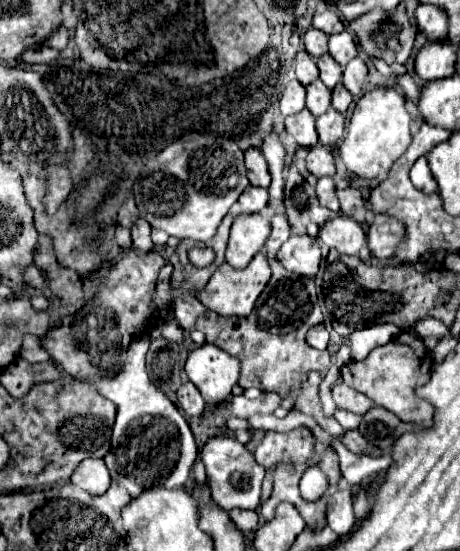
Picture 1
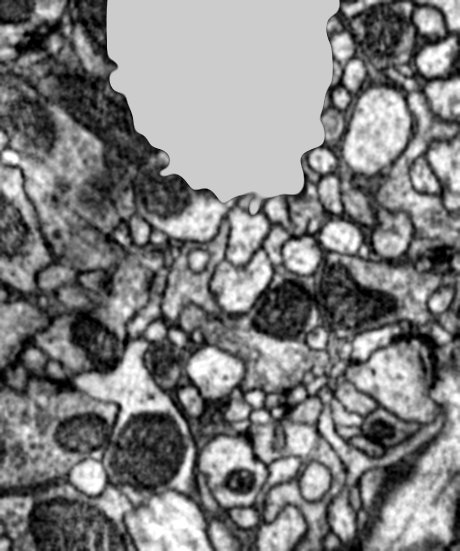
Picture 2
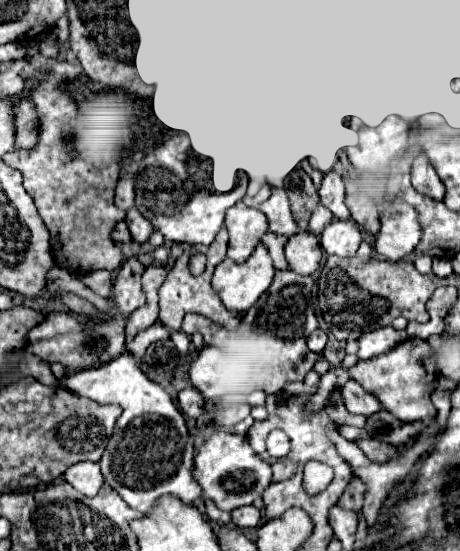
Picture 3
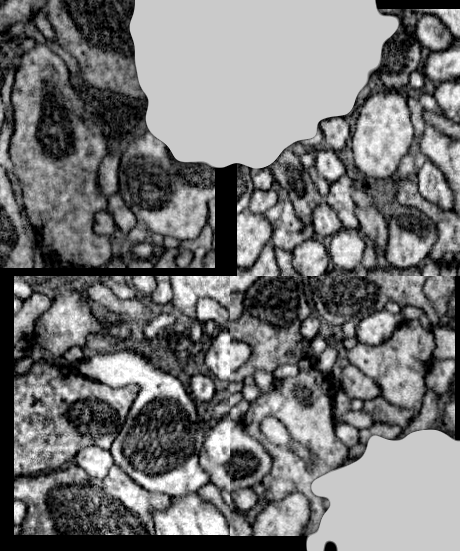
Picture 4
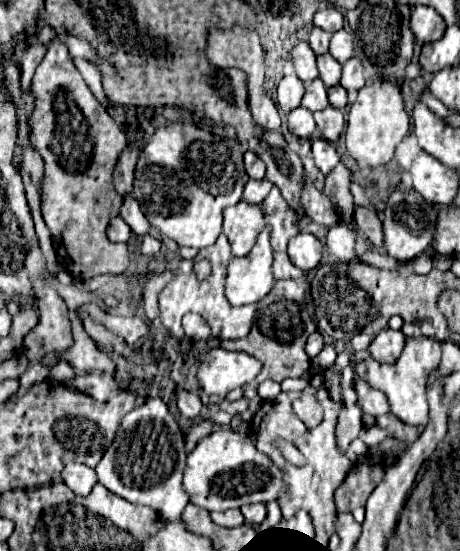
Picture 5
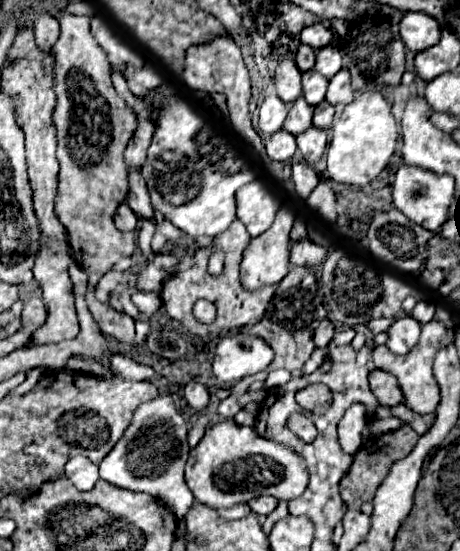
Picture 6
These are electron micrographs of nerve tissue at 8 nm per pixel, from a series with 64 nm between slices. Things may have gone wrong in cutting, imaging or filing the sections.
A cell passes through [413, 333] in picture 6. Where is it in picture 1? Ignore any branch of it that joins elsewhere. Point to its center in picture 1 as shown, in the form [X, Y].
[364, 341]

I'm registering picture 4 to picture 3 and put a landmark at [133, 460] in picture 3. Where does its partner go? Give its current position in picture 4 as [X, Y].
[146, 443]

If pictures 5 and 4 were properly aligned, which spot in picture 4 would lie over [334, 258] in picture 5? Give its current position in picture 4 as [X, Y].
[340, 266]

